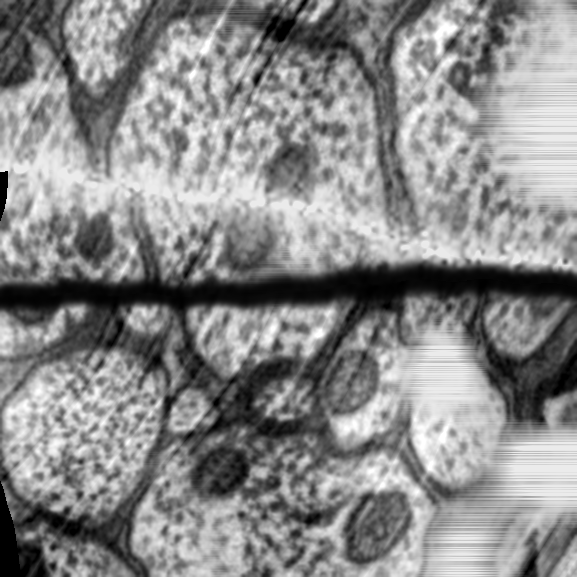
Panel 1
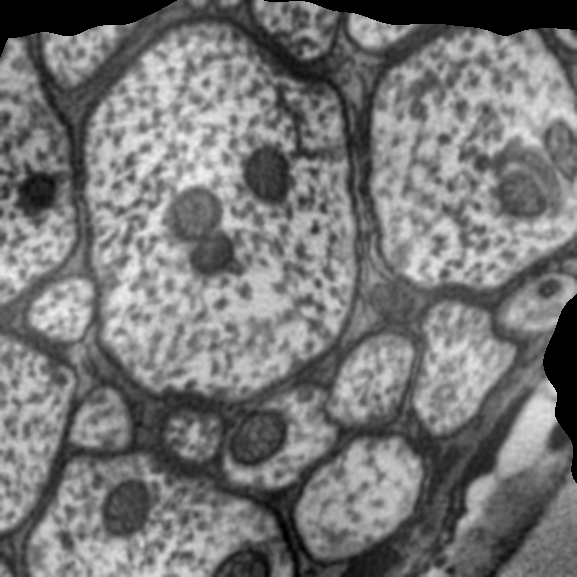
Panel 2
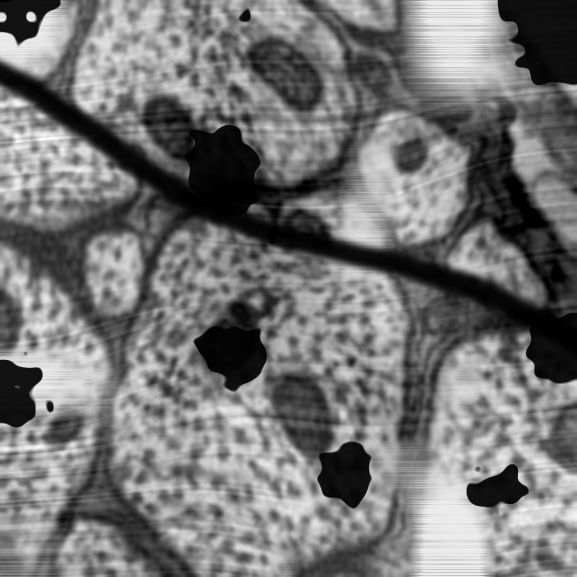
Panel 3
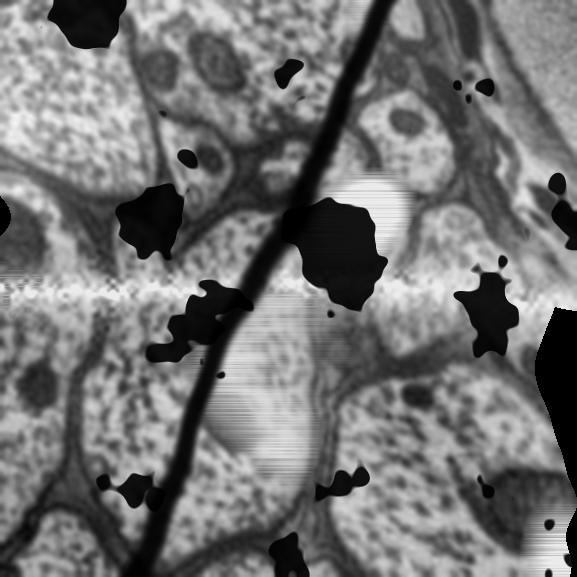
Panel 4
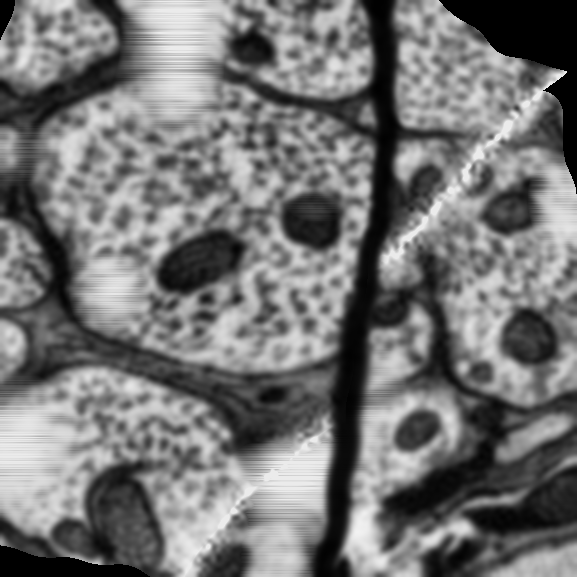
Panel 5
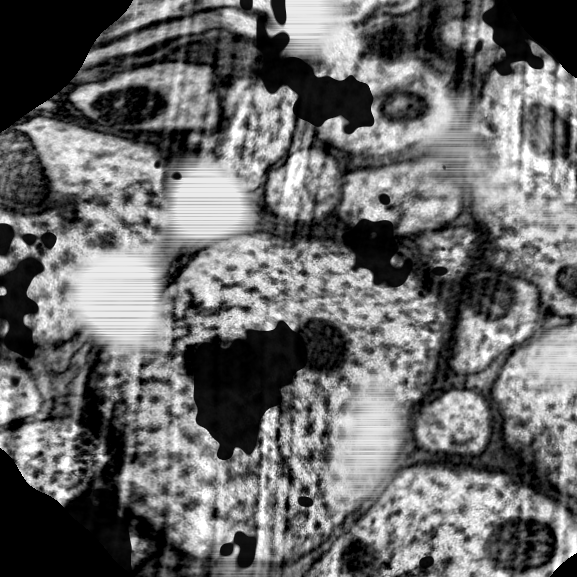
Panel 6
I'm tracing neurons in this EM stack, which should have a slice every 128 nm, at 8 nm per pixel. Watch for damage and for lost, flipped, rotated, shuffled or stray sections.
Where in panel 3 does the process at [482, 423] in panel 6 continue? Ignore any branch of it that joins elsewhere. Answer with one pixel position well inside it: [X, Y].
[115, 272]

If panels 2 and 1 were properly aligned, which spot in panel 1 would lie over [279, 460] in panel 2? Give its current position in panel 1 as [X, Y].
[382, 403]

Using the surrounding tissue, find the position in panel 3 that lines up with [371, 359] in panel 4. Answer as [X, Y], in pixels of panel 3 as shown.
[477, 311]

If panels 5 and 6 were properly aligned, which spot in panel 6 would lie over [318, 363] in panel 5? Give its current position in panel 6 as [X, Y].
[252, 243]

